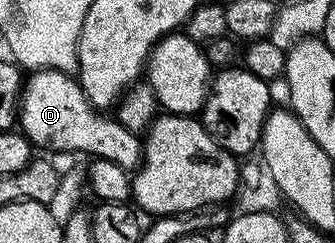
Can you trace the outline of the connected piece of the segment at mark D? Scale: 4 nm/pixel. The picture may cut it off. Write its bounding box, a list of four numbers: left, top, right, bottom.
[18,69,144,171]

